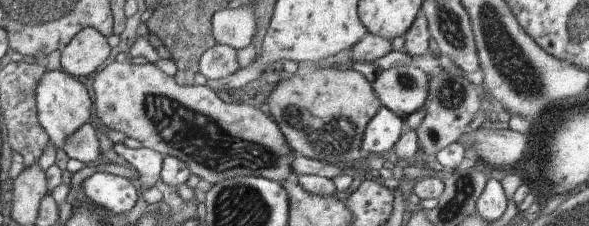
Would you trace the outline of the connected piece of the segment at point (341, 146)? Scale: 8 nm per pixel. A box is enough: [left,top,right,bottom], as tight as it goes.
[267,64,382,167]

